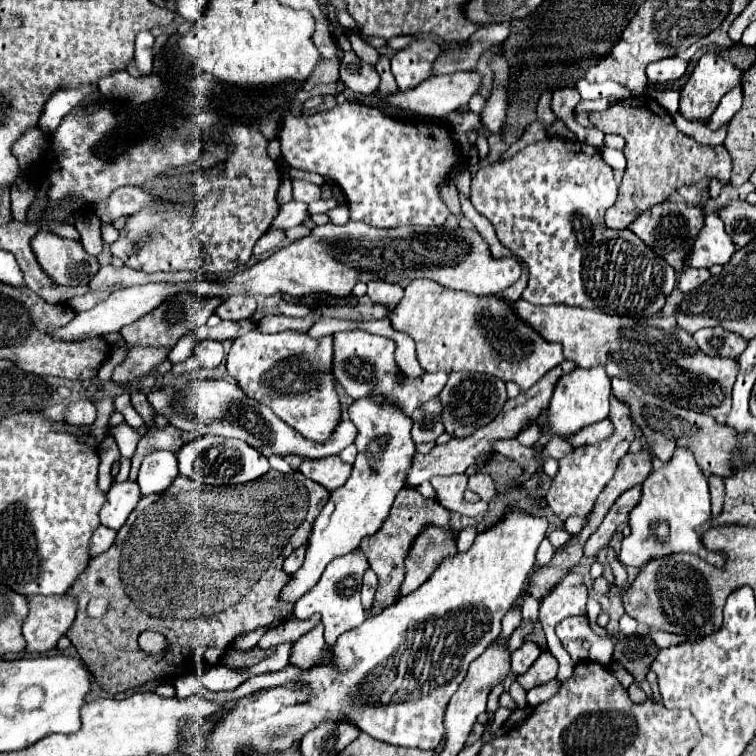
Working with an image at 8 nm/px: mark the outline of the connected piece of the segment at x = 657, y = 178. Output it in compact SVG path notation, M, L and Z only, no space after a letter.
M643 96L625 98L615 102L607 110L589 112L589 120L597 130L615 132L625 138L623 152L627 156L627 168L619 184L617 202L605 214L605 222L609 228L627 228L647 208L669 200L669 196L679 186L693 186L703 178L715 178L723 184L729 182L733 162L727 148L697 144L691 136L677 130L671 114L663 110L655 100L647 100Z

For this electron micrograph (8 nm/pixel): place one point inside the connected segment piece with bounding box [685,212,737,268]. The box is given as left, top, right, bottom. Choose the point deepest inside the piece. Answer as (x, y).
(713, 246)

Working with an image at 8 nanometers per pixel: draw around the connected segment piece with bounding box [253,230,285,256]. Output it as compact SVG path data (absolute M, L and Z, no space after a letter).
M283 230L268 231L255 244L253 248L253 255L259 256L267 252L269 249L274 249L278 247L284 239L285 239L285 232Z

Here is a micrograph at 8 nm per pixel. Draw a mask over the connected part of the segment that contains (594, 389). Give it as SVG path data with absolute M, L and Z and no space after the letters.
M601 364L599 368L589 370L575 368L573 372L561 376L559 382L555 384L555 392L551 396L549 406L549 424L553 436L571 436L583 426L605 420L609 414L609 396L611 396L611 380Z

